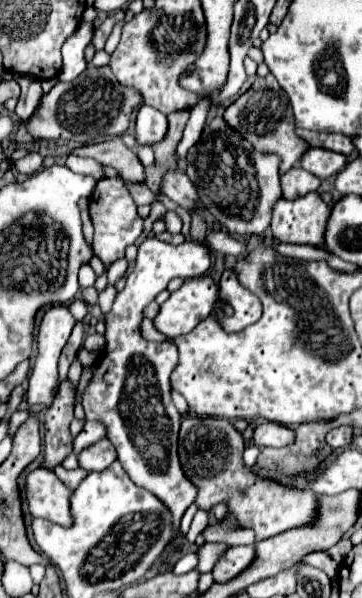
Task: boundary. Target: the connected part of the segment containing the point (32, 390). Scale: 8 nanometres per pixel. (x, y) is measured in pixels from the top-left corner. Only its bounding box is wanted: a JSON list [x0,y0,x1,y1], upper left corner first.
[27,304,75,406]

